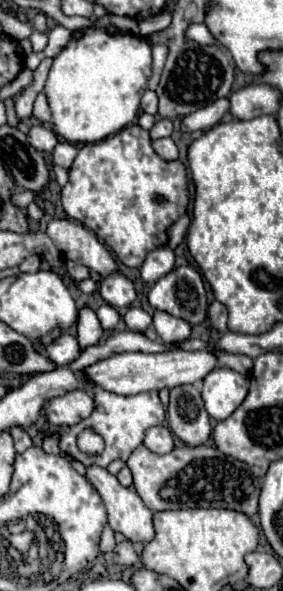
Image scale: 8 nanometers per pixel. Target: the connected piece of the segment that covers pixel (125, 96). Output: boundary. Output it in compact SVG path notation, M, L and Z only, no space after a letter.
M100 28L74 30L70 42L54 56L44 94L52 110L54 132L68 142L100 142L140 116L140 100L152 76L152 46L132 34L108 34Z

